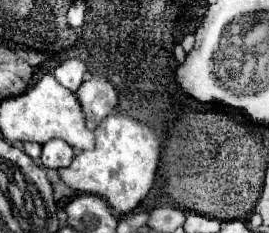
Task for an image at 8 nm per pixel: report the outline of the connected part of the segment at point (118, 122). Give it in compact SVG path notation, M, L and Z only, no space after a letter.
M108 115L94 133L96 147L92 151L80 151L72 165L58 169L58 173L68 187L80 193L100 195L116 215L124 215L152 189L160 161L160 139L146 123L126 115Z

